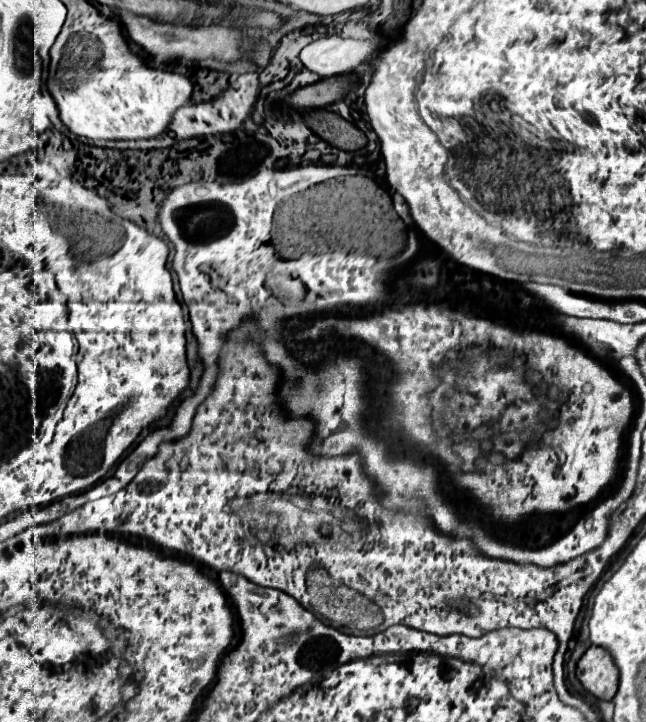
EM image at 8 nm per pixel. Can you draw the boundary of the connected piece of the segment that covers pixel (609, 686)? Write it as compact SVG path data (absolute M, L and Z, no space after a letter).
M590 646L578 662L576 676L580 684L598 700L612 700L618 686L618 670L604 648Z

